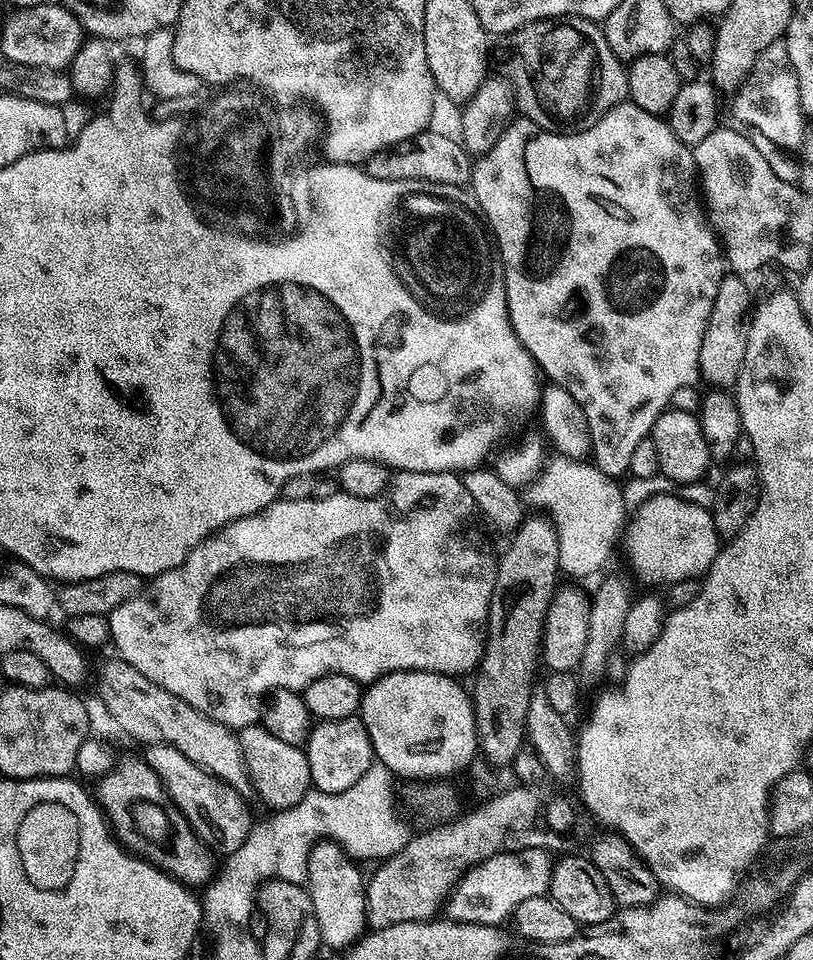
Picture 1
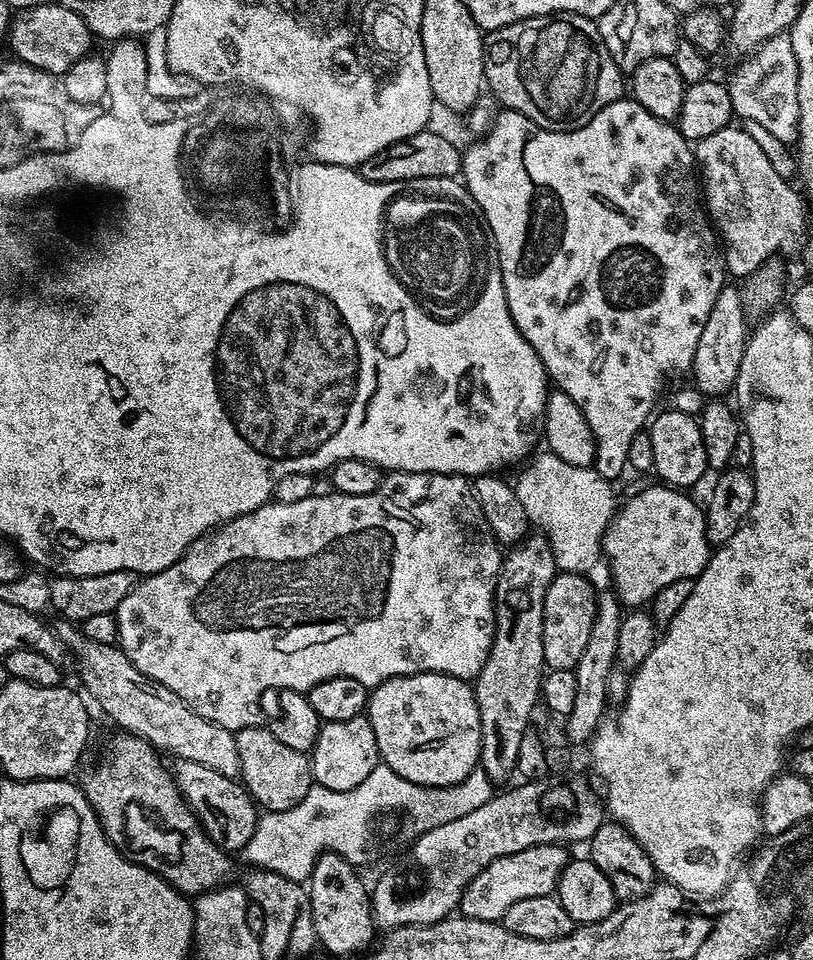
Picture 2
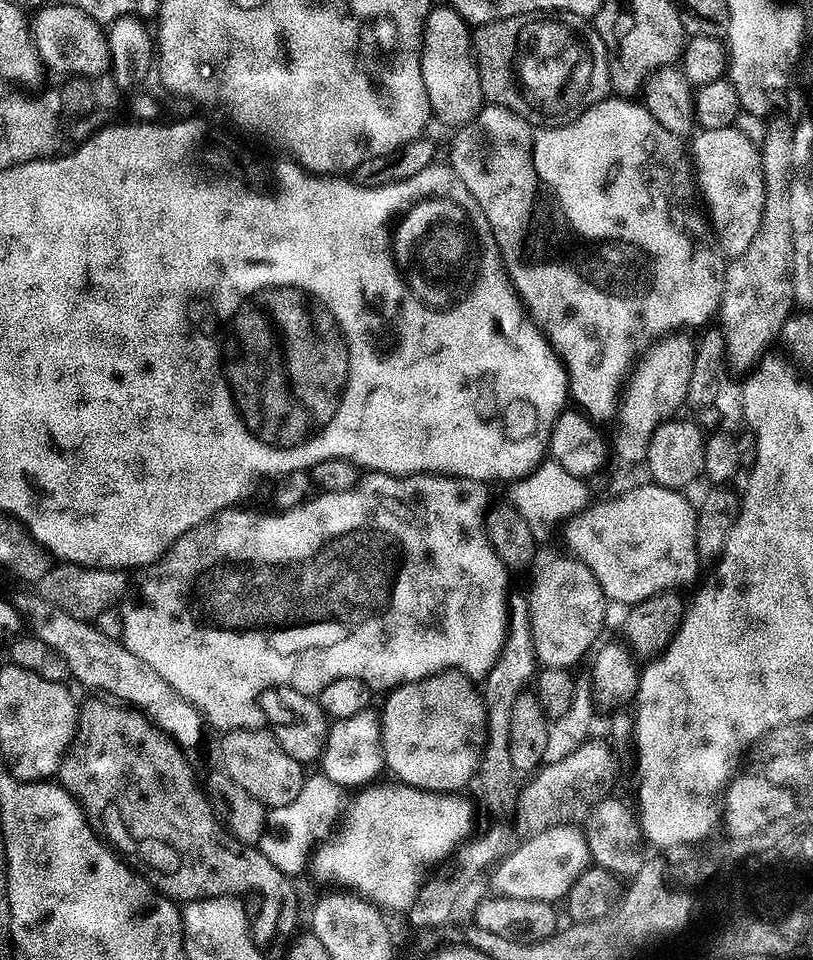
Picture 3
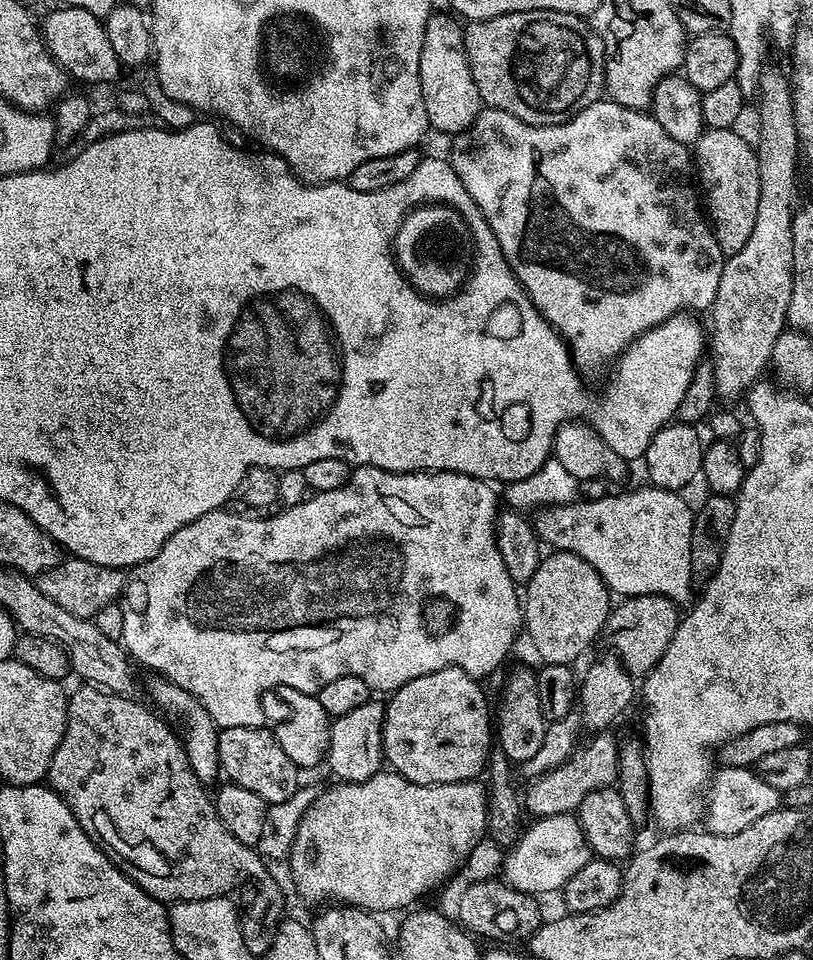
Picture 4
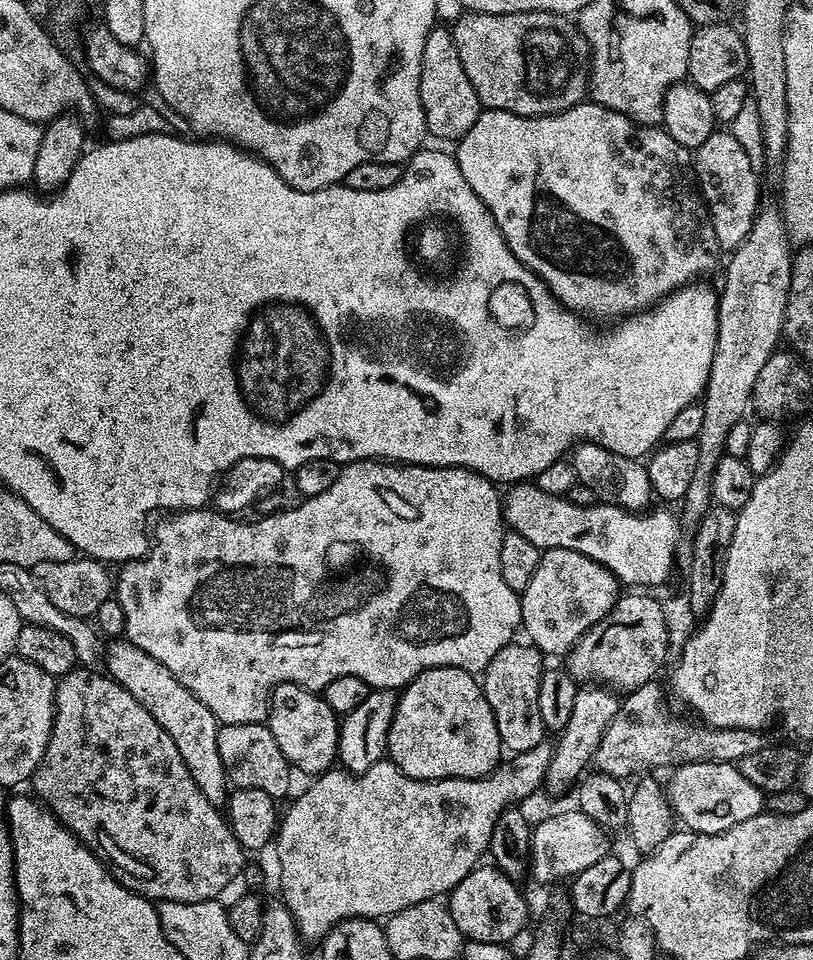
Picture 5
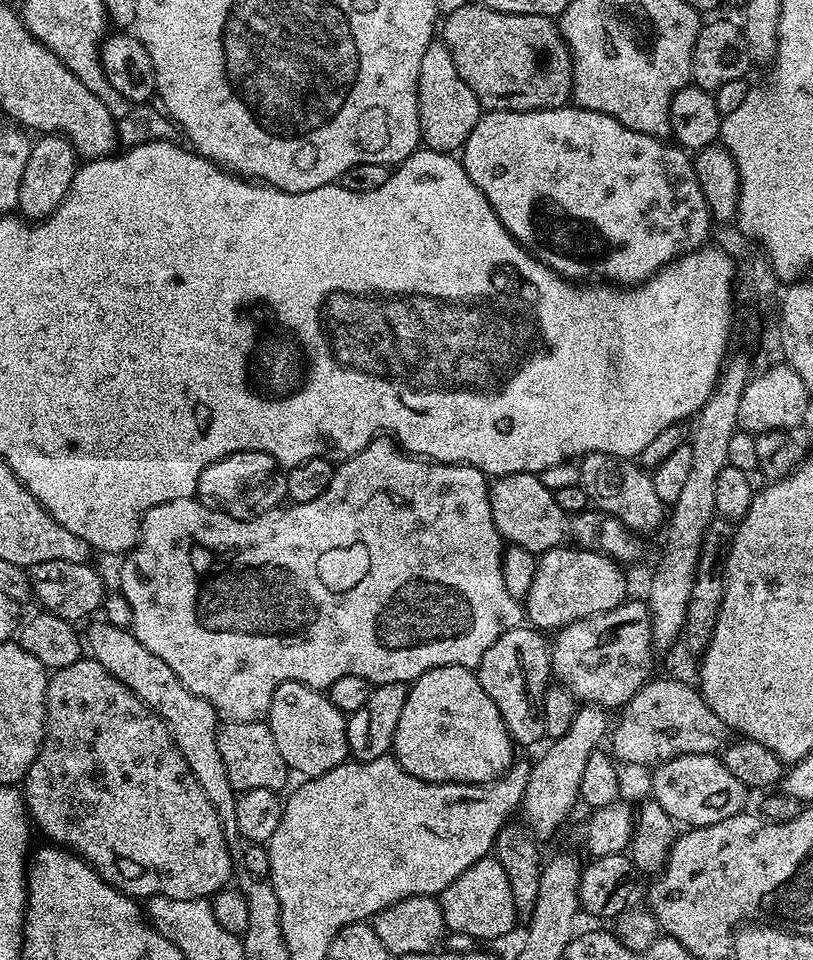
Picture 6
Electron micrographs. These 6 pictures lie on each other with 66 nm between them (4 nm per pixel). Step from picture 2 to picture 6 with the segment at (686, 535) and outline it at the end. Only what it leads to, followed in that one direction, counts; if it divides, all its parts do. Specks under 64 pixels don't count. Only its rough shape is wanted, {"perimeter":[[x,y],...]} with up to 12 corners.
{"perimeter":[[535,471],[488,485],[501,541],[543,554],[572,534],[624,566],[639,539],[599,510],[563,512]]}

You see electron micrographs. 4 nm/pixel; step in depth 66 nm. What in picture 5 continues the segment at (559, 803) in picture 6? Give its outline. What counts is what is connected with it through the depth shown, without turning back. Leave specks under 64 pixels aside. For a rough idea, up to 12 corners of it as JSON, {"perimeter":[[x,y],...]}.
{"perimeter":[[577,687],[558,733],[546,788],[564,792],[585,775],[621,697]]}

